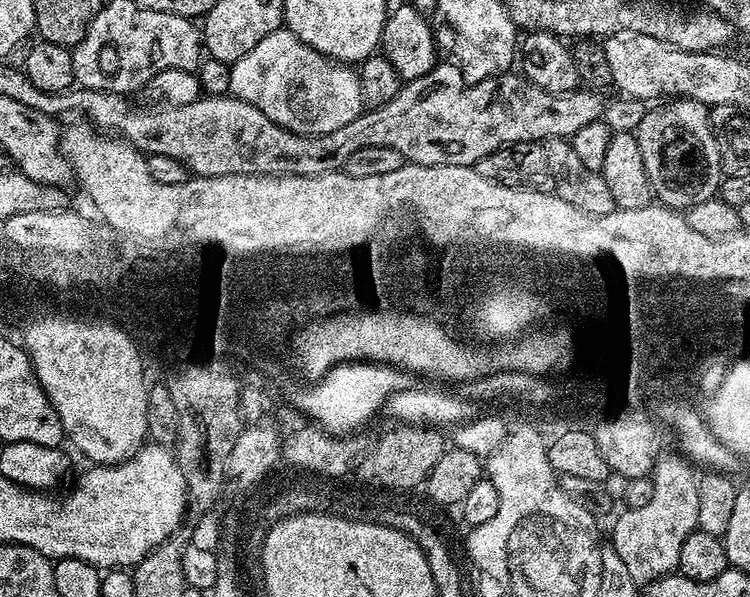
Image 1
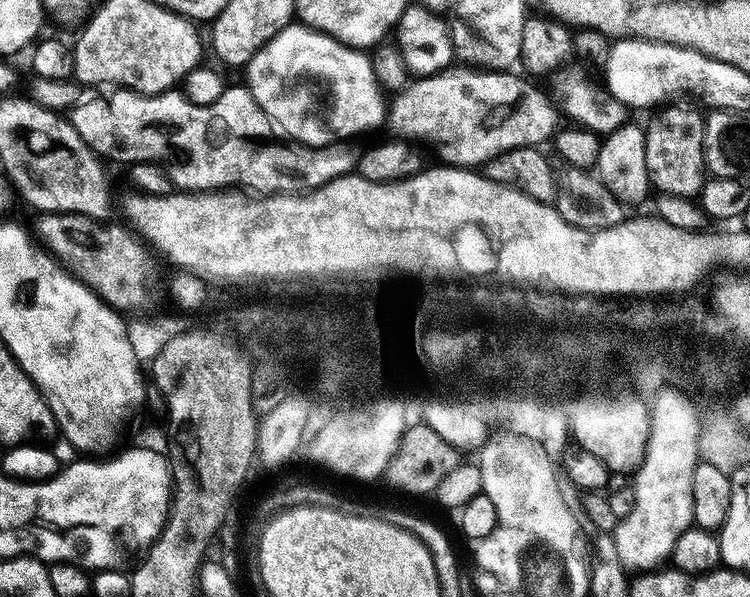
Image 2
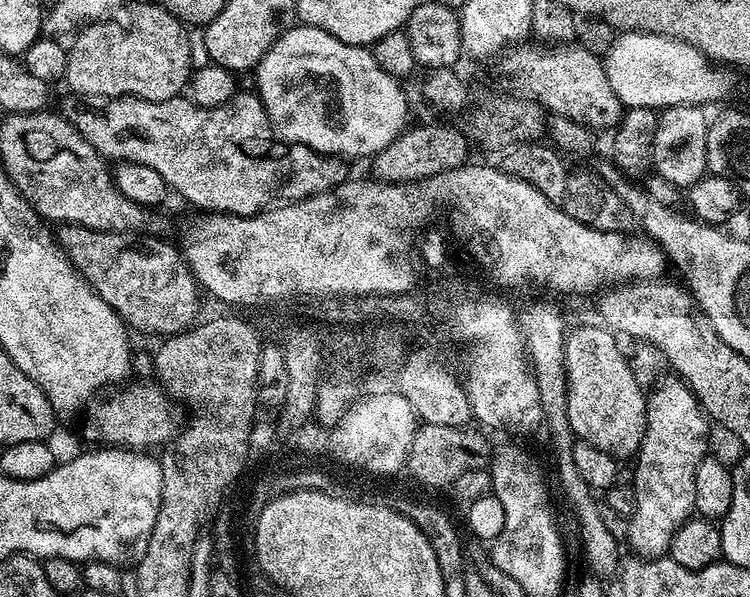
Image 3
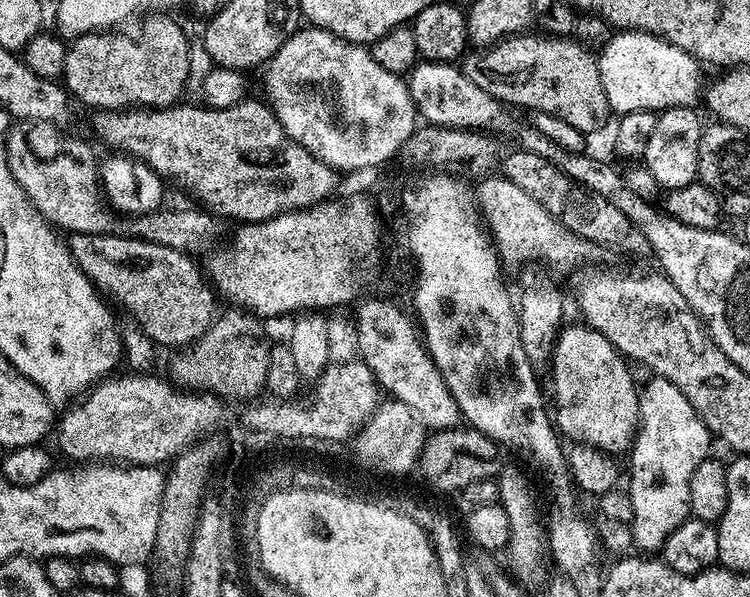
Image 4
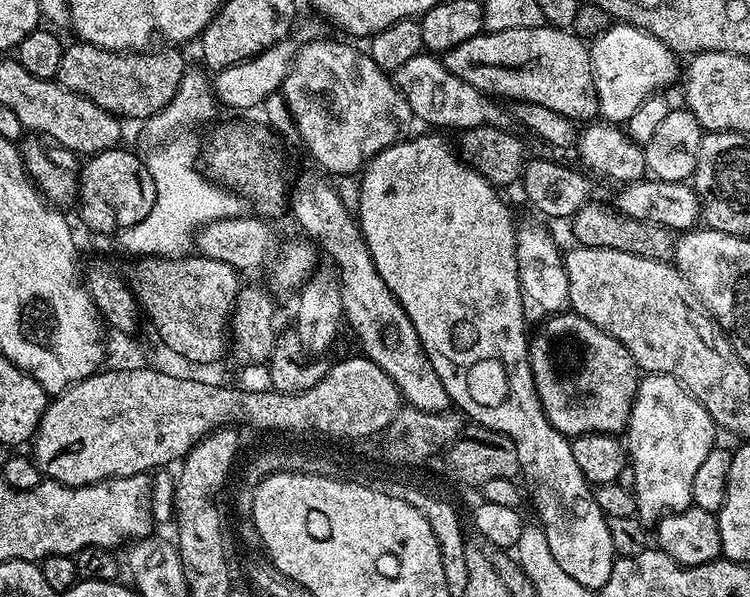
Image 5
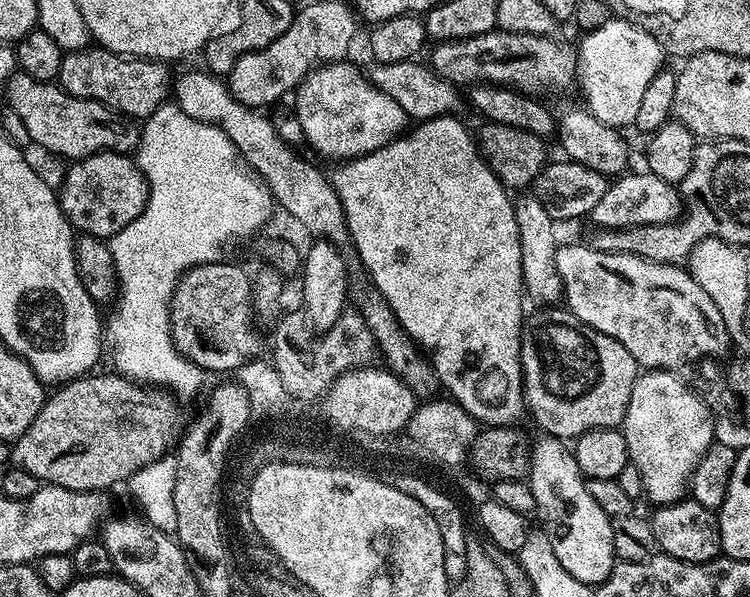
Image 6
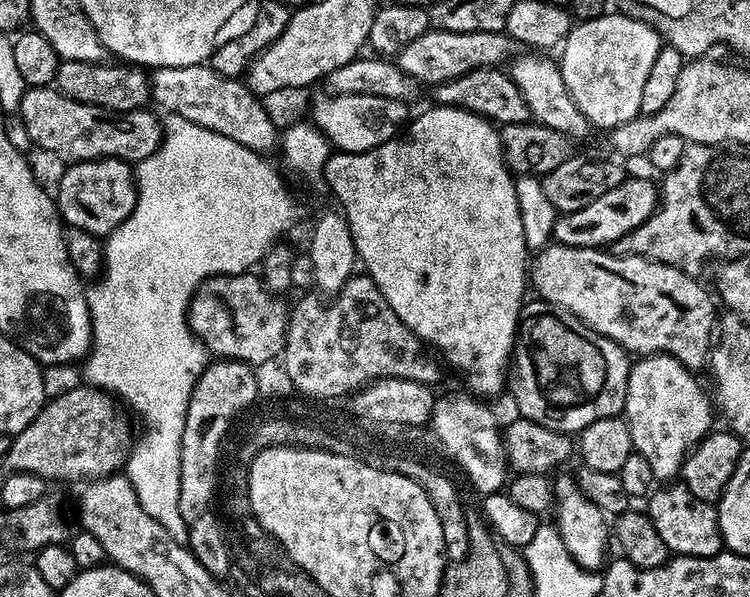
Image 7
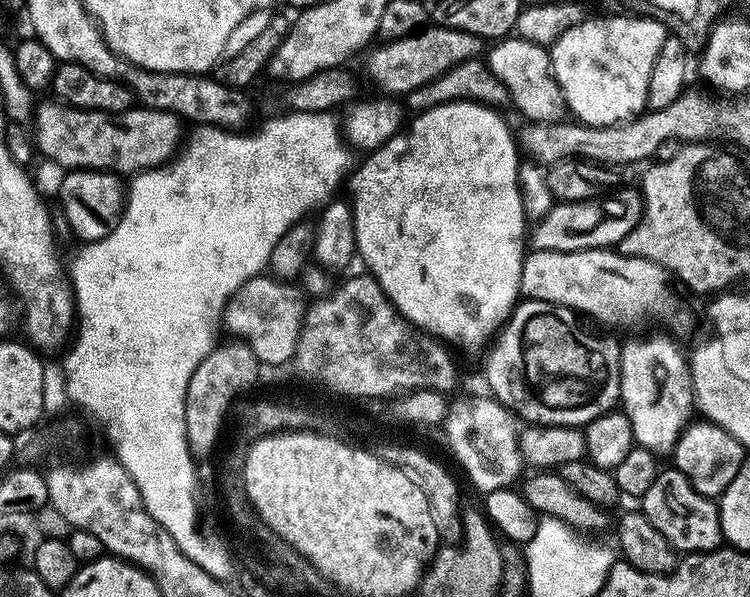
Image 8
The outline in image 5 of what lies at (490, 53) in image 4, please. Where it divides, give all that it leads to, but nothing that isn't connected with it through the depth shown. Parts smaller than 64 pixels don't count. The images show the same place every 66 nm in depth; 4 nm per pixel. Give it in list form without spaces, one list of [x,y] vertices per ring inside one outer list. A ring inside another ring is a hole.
[[[551,24],[518,30],[480,32],[466,42],[458,42],[443,53],[444,68],[470,82],[479,92],[508,102],[538,102],[549,110],[558,110],[567,120],[592,122],[597,119],[600,107],[594,90],[589,45],[575,32],[566,28],[553,28]]]

